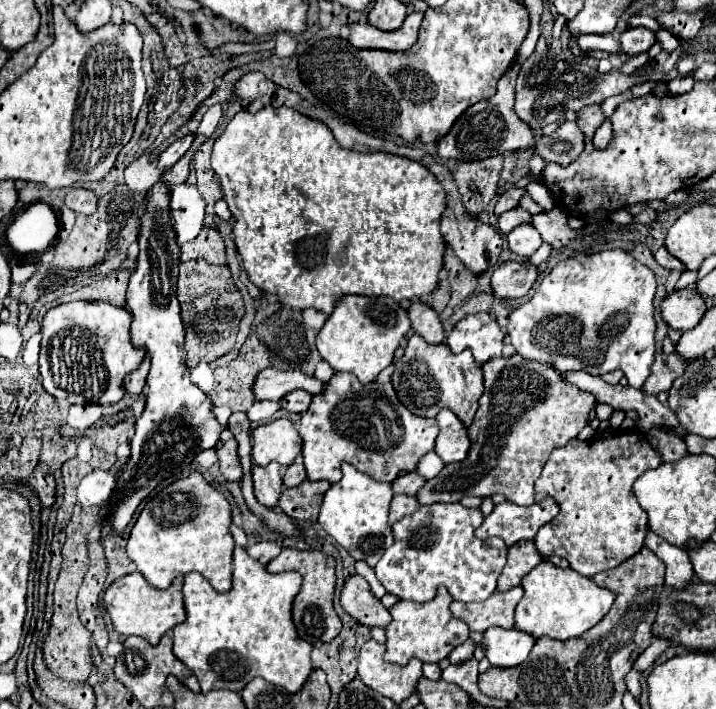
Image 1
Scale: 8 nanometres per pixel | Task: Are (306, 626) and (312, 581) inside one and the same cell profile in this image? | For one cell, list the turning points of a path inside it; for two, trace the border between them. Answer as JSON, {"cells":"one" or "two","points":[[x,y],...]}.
{"cells":"one","points":[[309,604]]}

